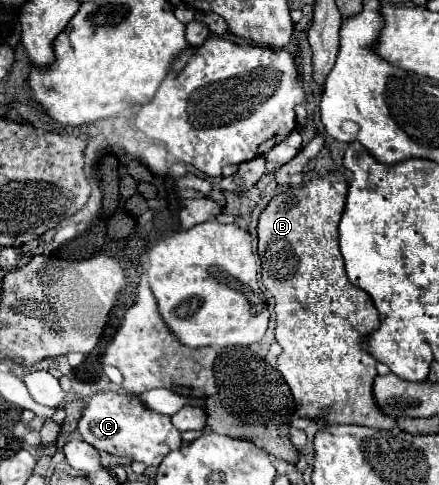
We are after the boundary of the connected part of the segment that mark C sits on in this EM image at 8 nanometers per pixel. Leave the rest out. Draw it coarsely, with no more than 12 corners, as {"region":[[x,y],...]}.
{"region":[[135,395],[87,397],[77,431],[101,451],[157,467],[181,447],[167,415]]}

